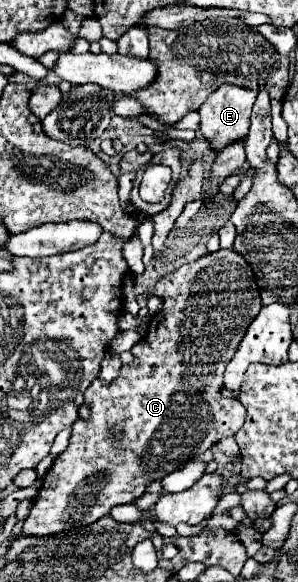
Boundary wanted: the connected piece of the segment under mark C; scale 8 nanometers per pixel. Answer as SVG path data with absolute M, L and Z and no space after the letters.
M232 249L208 253L164 275L154 285L152 295L164 299L162 309L150 319L146 335L130 349L134 361L124 363L112 383L96 379L86 389L84 401L90 405L92 417L88 421L78 419L72 425L74 431L66 451L54 459L42 479L40 493L24 521L24 535L52 535L94 523L108 515L114 505L132 503L144 495L148 483L160 481L168 473L184 467L196 455L210 449L216 441L232 437L244 425L246 409L240 401L220 395L224 369L234 357L252 317L262 309L260 291L244 257Z

